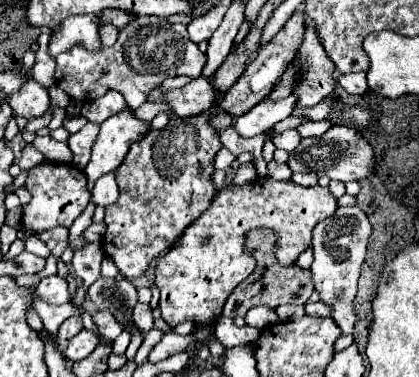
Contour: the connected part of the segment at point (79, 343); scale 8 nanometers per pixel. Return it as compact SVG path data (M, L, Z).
M82 329L76 337L70 339L68 343L68 349L64 351L64 355L70 359L70 361L80 361L84 357L88 357L98 345L98 337L88 331L88 329Z

